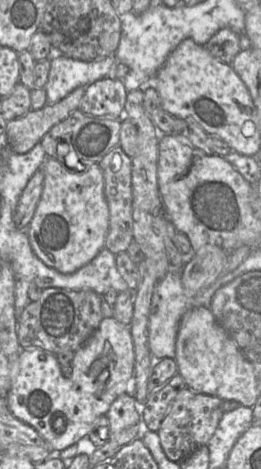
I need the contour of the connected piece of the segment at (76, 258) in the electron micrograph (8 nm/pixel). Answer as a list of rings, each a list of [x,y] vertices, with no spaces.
[[[47,157],[41,167],[44,184],[27,234],[35,255],[48,267],[71,274],[92,261],[105,248],[109,230],[109,207],[99,164],[85,164],[86,170],[69,170]]]

